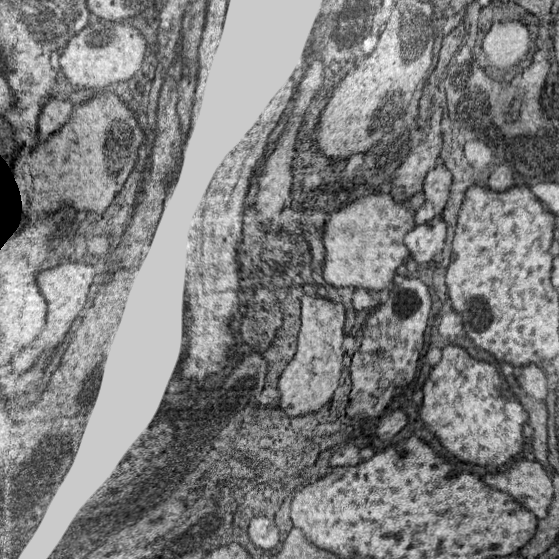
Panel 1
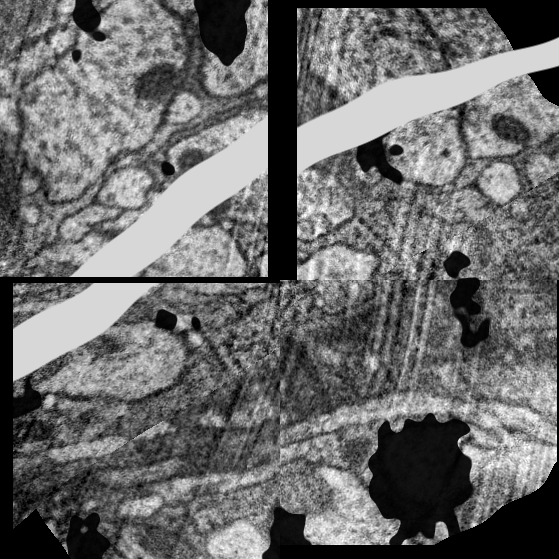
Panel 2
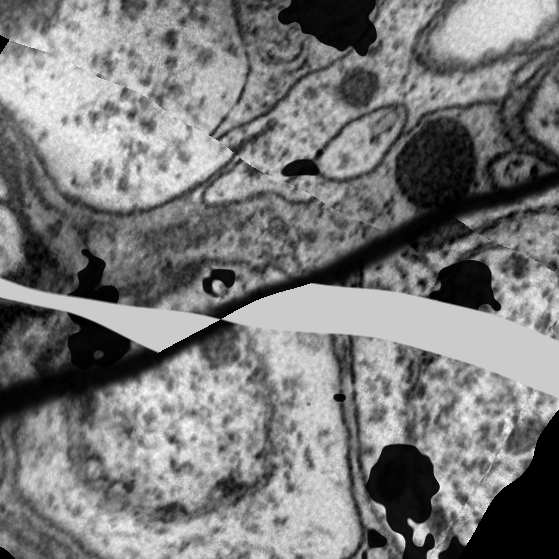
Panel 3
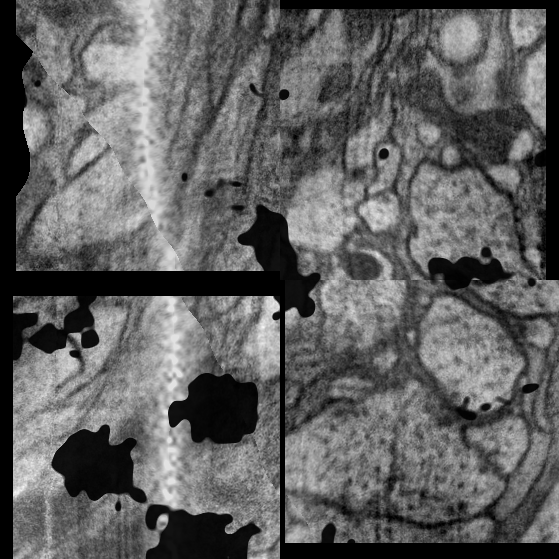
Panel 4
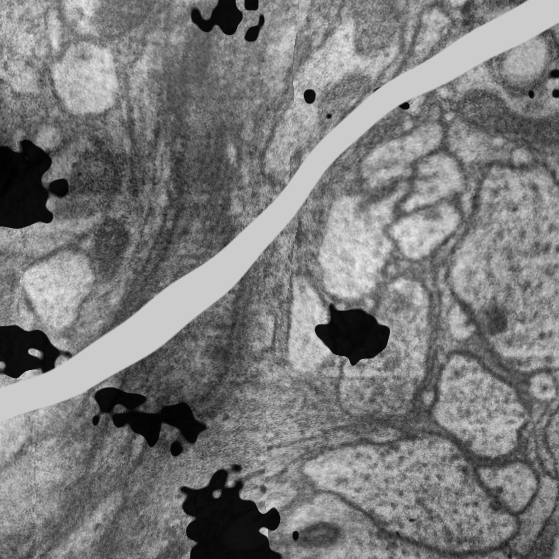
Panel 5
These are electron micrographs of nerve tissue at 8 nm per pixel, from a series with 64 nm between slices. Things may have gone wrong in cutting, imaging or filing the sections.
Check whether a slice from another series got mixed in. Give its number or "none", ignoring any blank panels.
3

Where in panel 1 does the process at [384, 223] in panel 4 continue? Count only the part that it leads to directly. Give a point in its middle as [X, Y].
[426, 240]

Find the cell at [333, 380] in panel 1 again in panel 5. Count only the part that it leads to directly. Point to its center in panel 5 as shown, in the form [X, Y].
[311, 342]

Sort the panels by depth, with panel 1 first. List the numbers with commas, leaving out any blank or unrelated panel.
1, 4, 2, 5

